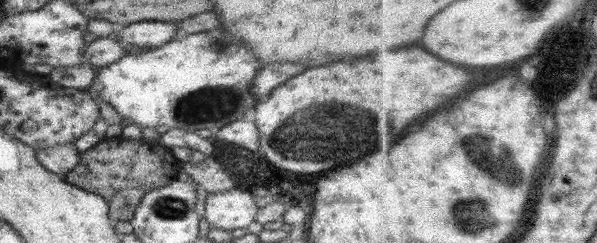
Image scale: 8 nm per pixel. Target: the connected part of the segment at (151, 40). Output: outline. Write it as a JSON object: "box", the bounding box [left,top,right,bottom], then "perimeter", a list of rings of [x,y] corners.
{"box":[116,21,178,50],"perimeter":[[[145,21],[135,24],[128,24],[127,26],[116,27],[117,33],[119,32],[124,48],[128,48],[127,44],[134,45],[135,47],[145,48],[149,50],[161,47],[165,43],[178,38],[178,25],[175,22],[153,22]]]}

